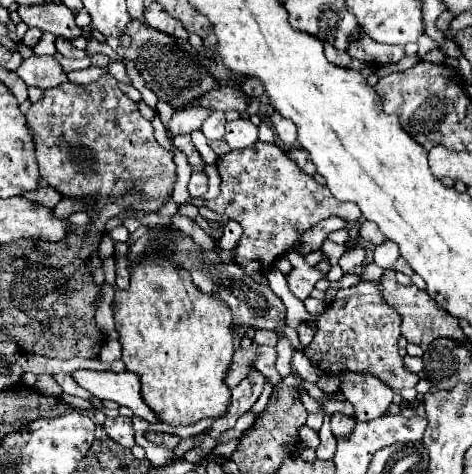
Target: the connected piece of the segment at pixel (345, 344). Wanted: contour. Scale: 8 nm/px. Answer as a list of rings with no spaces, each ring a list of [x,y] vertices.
[[[381,295],[349,296],[343,300],[335,300],[315,320],[315,324],[317,334],[315,340],[307,346],[305,356],[325,374],[339,374],[343,370],[365,370],[381,378],[393,390],[413,388],[419,382],[417,374],[403,368],[403,358],[397,352],[401,318],[393,308],[383,302]]]

